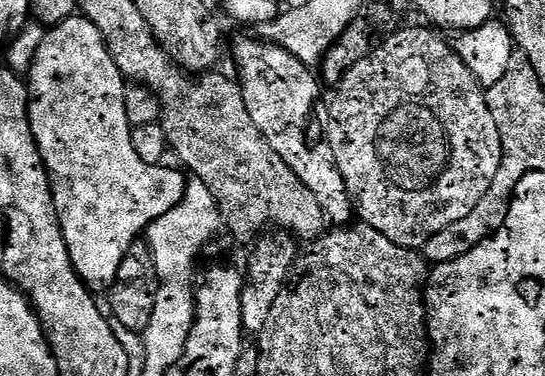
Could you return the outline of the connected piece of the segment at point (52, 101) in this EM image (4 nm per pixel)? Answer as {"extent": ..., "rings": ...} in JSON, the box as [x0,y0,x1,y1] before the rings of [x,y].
{"extent":[27,17,187,293],"rings":[[[74,17],[63,21],[58,27],[48,28],[43,45],[33,62],[33,68],[28,73],[27,86],[30,98],[29,124],[33,130],[33,136],[41,154],[41,160],[49,174],[49,184],[51,185],[51,193],[53,194],[55,209],[59,217],[59,225],[63,229],[63,237],[67,241],[67,249],[71,253],[71,261],[77,270],[77,276],[80,279],[84,279],[85,285],[90,291],[94,293],[100,293],[100,291],[102,293],[108,292],[112,288],[113,282],[117,280],[119,265],[123,265],[123,257],[127,257],[127,249],[131,249],[131,245],[138,242],[148,232],[149,226],[156,219],[162,219],[167,213],[171,213],[171,209],[175,209],[175,205],[179,205],[179,201],[183,201],[185,184],[187,182],[186,172],[178,169],[176,166],[173,166],[173,168],[169,167],[170,165],[147,165],[147,161],[141,160],[139,153],[135,153],[135,145],[131,145],[133,128],[129,125],[127,109],[125,108],[127,80],[122,75],[121,70],[115,65],[115,61],[105,44],[103,33],[99,33],[99,29],[89,19]]]}

